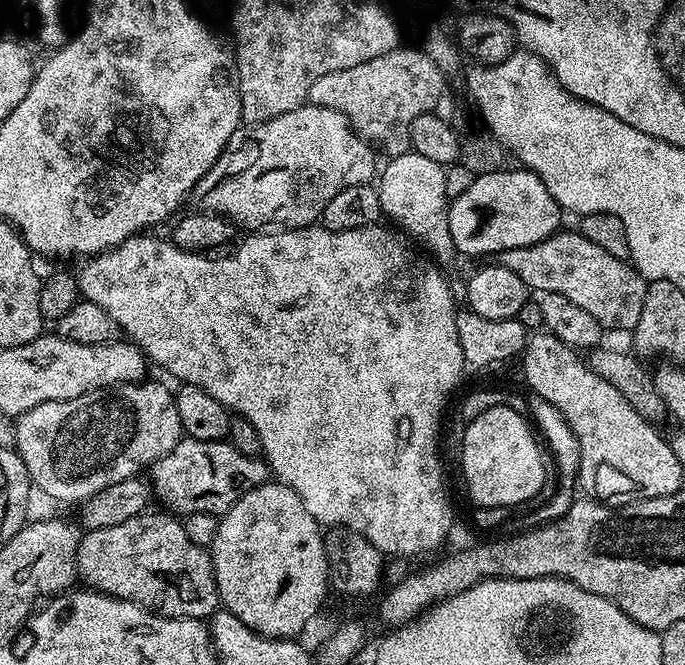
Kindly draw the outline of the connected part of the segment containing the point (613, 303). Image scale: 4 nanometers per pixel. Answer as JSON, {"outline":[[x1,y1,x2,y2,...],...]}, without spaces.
{"outline":[[557,230,550,238,534,246,499,253,498,262,514,270,514,274,518,274,533,293,549,292,570,298,570,302,594,314,601,329,617,328,625,333,634,330,638,326,638,318,642,318,642,302,646,302,648,281,644,275,631,263,614,258,614,254,606,254,606,250,594,246,594,242,579,230,564,231]]}

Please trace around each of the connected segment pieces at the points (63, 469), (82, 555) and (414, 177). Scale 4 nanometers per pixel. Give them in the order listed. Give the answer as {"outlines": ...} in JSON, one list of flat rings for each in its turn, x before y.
{"outlines":[[[151,378,145,379,138,384,121,384,114,388,105,388,99,392,87,392,78,398,70,398,69,400,42,402,42,406,34,406,34,410,26,410,20,416,15,417,14,427,16,430,14,450,22,458,22,462,26,466,29,481,35,487,37,484,46,495,53,496,56,500,76,500,75,502,89,500,98,490,106,490,106,486,114,486,114,482,122,482,126,478,143,473,143,468,144,471,151,469,157,460,160,460,166,454,170,454,170,450,174,450,174,446,182,438,175,395,170,391,170,388,168,392,166,385,155,384]],[[159,511,126,518,118,526,85,531,76,551,79,583,104,596,129,600,155,616,207,621,221,607,209,549,195,544,175,515]],[[410,151,405,155,391,157,386,163,385,168,381,169,376,184,379,194,380,209,383,215,394,220,408,235,430,252,428,253,439,265,450,263,457,257,457,250,454,246,453,238,450,235,450,226,448,218,448,197,445,190,446,171,443,165,425,158,417,152]]]}

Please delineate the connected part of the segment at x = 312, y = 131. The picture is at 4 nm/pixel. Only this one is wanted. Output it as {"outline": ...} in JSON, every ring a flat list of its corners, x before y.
{"outline":[[306,102,302,107,290,110,286,114,278,114,278,118,270,118,260,124,249,123,247,126,237,128,236,133,228,139,228,146,224,149,223,154,216,159,214,166,210,166,210,170,196,183,196,187,192,189,190,200,191,203,196,203,195,207,201,212,212,212,216,216,228,217,237,229,268,230,273,226,306,228,315,225,317,221,319,221,326,202,330,202,330,198,334,198,334,194,338,194,338,190,346,190,346,186,358,186,359,184,369,183,378,172,376,159,378,159,378,156,372,145,366,143,366,141,349,126,347,118,342,114,338,114,338,110,330,110,326,106,318,106,317,104,309,104]]}

